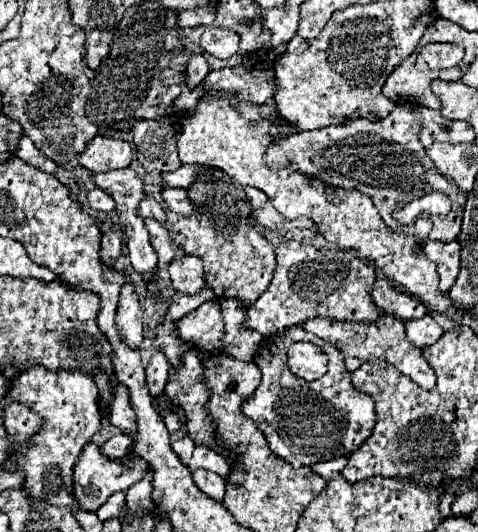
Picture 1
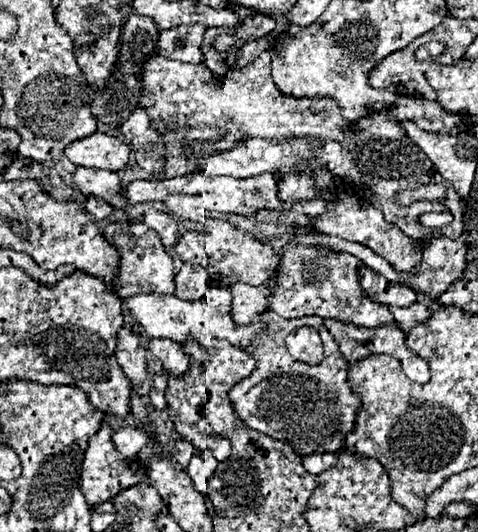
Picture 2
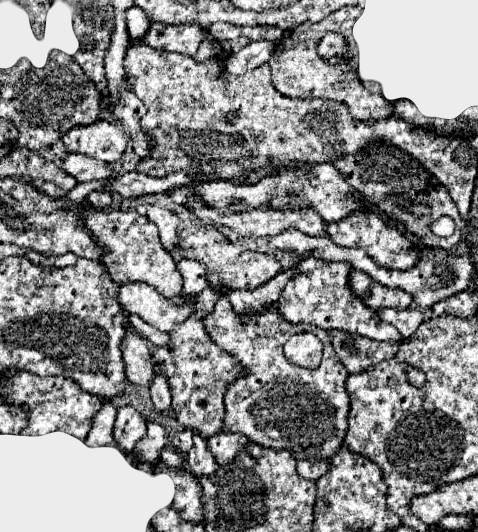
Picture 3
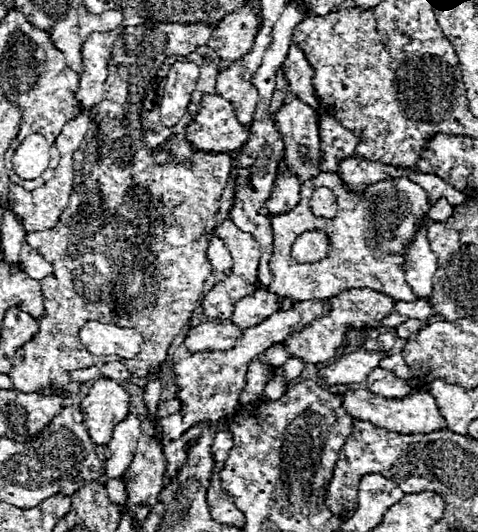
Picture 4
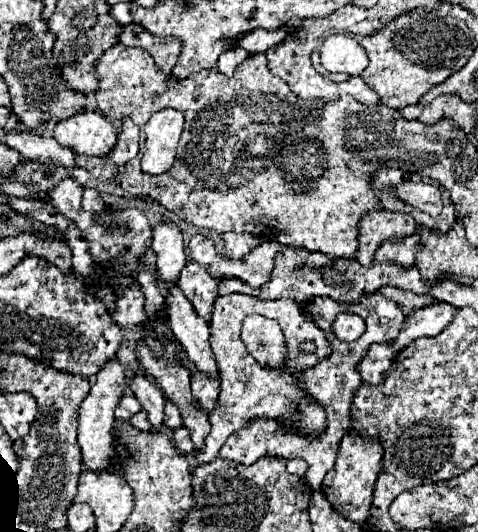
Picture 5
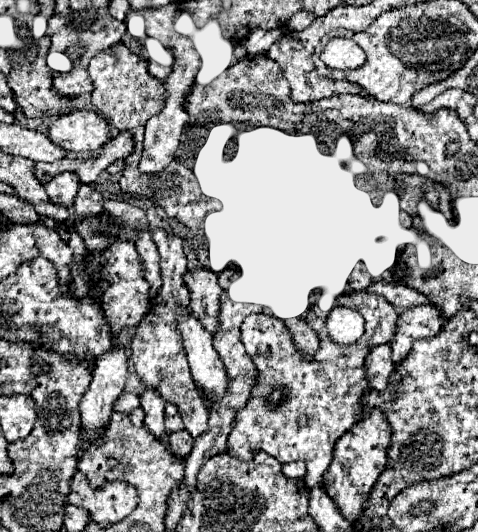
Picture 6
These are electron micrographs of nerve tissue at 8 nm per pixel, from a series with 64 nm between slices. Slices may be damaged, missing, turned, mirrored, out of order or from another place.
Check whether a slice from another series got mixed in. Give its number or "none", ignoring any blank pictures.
none

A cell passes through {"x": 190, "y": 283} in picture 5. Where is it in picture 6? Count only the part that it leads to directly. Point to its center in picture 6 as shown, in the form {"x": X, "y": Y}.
{"x": 205, "y": 291}

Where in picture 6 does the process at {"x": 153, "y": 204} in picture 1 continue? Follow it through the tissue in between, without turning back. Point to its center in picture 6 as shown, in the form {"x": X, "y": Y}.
{"x": 159, "y": 358}

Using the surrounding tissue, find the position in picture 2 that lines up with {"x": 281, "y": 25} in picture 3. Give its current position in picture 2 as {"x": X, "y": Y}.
{"x": 281, "y": 18}

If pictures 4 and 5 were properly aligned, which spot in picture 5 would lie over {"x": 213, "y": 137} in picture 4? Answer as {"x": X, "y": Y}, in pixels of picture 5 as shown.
{"x": 367, "y": 235}

